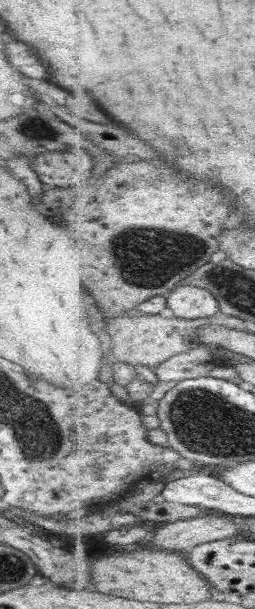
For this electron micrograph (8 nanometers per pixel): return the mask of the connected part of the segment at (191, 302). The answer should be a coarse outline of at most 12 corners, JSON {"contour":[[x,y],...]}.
{"contour":[[181,284],[167,297],[176,317],[221,311],[210,290]]}

